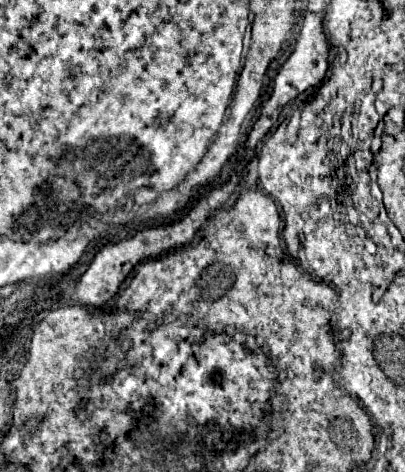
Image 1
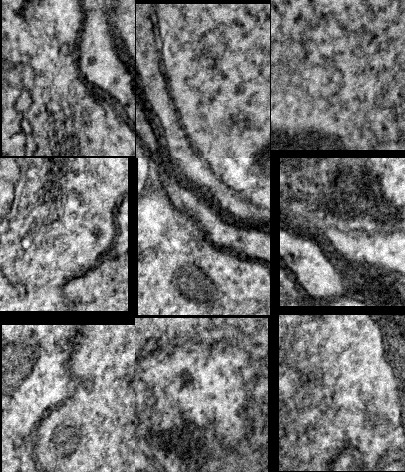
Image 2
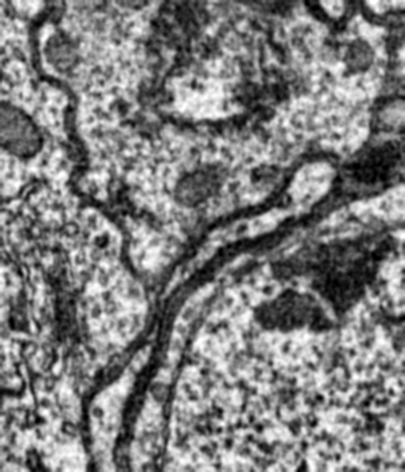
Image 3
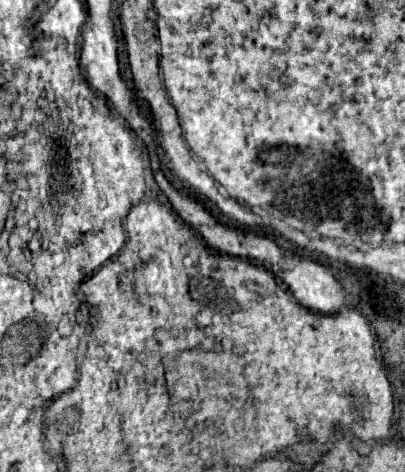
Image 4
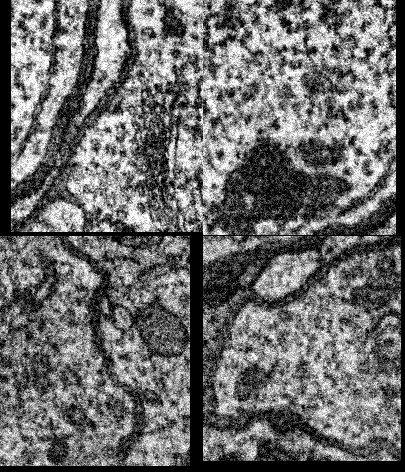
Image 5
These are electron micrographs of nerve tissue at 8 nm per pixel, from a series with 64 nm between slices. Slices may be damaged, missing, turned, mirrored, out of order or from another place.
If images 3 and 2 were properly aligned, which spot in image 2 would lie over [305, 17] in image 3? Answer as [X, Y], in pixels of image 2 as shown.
[320, 451]

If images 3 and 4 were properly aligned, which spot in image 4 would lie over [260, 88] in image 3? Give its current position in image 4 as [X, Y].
[264, 382]

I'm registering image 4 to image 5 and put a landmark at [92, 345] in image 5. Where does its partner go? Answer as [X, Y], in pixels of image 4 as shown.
[96, 352]

